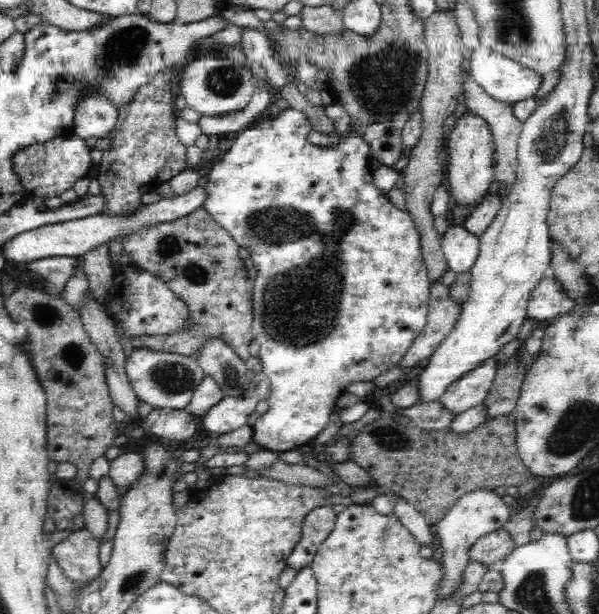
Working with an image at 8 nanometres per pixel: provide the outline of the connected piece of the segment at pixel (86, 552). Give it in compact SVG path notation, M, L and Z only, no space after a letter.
M79 527L54 546L52 554L65 576L83 586L101 574L99 550L99 540L87 529Z

